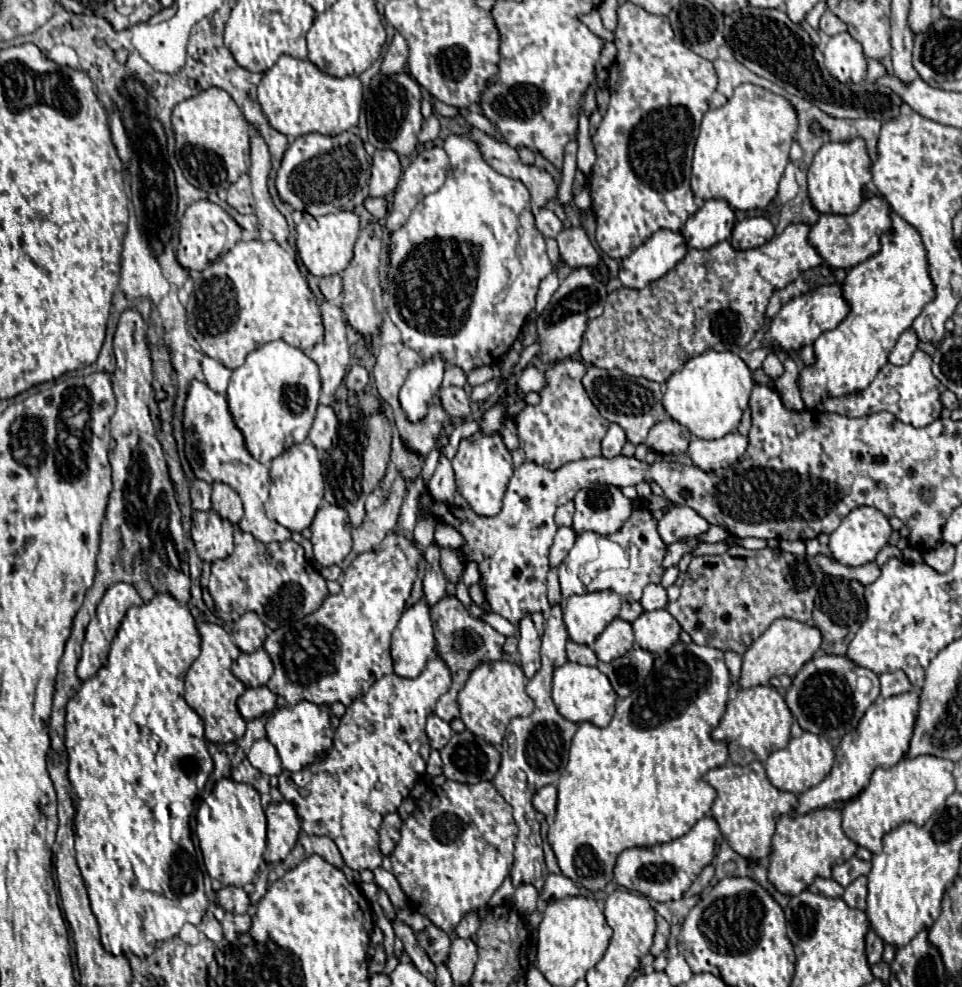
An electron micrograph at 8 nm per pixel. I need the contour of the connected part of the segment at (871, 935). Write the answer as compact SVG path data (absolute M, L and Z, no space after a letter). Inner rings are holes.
M871 928L869 932L867 932L867 960L869 960L869 964L875 964L875 962L879 962L881 960L881 956L883 956L883 940L875 934L875 930Z

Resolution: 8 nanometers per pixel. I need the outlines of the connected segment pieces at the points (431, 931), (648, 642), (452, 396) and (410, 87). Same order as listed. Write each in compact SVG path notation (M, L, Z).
M429 926L423 932L417 932L417 940L419 940L419 946L427 952L427 956L431 958L433 964L445 964L449 944L451 944L447 932L443 932L437 926Z
M663 608L663 610L653 610L653 612L643 612L635 622L633 622L633 632L635 632L635 642L643 650L649 650L653 654L663 654L671 644L679 640L681 626L679 622Z
M441 386L437 396L441 398L441 406L443 410L461 420L461 418L467 418L471 414L471 408L469 408L469 400L467 400L467 394L463 388L457 388L457 386Z
M407 72L377 74L371 80L371 96L367 98L367 126L369 142L375 148L391 148L399 156L409 156L417 148L417 134L423 124L421 116L421 90L415 78Z

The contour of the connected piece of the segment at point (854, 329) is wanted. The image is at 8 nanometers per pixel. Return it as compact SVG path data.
M891 212L891 220L893 232L883 234L881 252L851 268L843 280L843 296L851 304L847 318L815 340L817 362L799 374L801 398L807 408L815 408L825 396L843 396L867 388L879 368L887 364L897 338L911 328L925 304L935 300L935 284L929 276L927 250L919 232L895 212Z

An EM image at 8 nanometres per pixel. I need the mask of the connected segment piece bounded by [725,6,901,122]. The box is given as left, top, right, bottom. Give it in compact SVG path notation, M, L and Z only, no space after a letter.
M747 6L747 10L725 16L725 42L731 46L735 60L745 68L779 84L789 94L819 106L833 118L875 118L885 122L899 116L901 100L895 92L891 92L891 88L871 82L843 84L835 80L825 68L819 46L811 40L803 26L791 22L783 10L761 10Z

